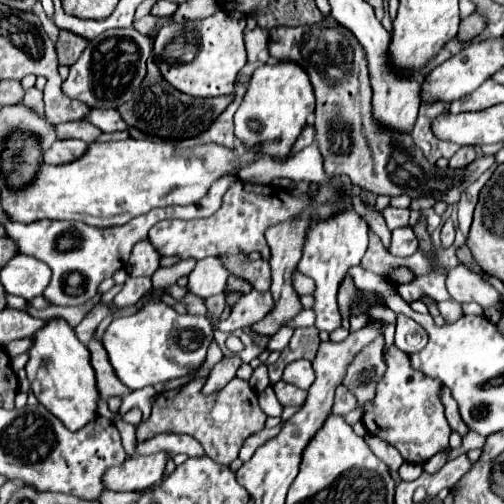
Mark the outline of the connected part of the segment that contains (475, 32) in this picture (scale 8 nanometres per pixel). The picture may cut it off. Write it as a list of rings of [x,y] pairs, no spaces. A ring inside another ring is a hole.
[[[475,12],[475,14],[471,14],[471,16],[467,16],[467,18],[461,20],[457,38],[459,38],[461,44],[467,44],[467,42],[471,42],[473,38],[477,38],[485,28],[487,28],[487,18],[485,18],[483,14]]]

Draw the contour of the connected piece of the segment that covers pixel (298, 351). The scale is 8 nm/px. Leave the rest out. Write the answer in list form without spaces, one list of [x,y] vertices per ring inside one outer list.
[[[297,328],[289,346],[281,352],[277,364],[269,366],[269,380],[271,384],[279,382],[281,380],[281,374],[285,370],[285,366],[293,360],[299,360],[299,358],[307,358],[307,360],[313,360],[315,358],[315,352],[319,348],[319,330],[317,328]]]

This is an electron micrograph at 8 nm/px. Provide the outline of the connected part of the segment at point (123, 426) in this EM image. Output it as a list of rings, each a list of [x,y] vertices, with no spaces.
[[[116,412],[115,414],[115,426],[117,427],[123,447],[129,457],[135,455],[135,437],[136,437],[136,427],[123,422],[122,416]]]

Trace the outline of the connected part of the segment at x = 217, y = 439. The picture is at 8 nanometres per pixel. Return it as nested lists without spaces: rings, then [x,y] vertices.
[[[197,378],[181,388],[159,392],[155,396],[149,420],[137,426],[137,440],[149,440],[163,432],[187,434],[197,438],[197,442],[203,446],[205,454],[211,460],[215,460],[217,464],[229,466],[237,458],[241,444],[251,434],[265,428],[267,416],[259,408],[257,392],[249,386],[249,382],[233,378],[223,390],[207,396],[201,394],[203,384],[205,384],[205,378]]]

